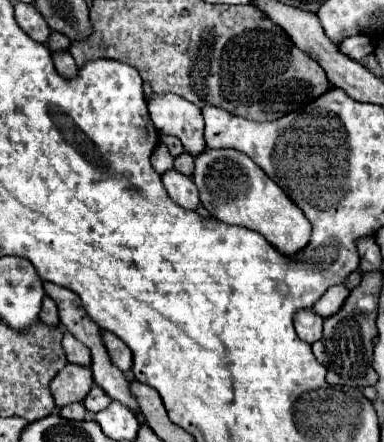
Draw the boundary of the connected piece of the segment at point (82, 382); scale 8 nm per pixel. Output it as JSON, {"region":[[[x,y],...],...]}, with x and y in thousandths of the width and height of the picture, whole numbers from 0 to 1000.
{"region":[[[174,824],[133,864],[133,891],[148,923],[180,919],[190,910],[216,910],[227,887],[242,873],[242,846],[237,833]]]}

